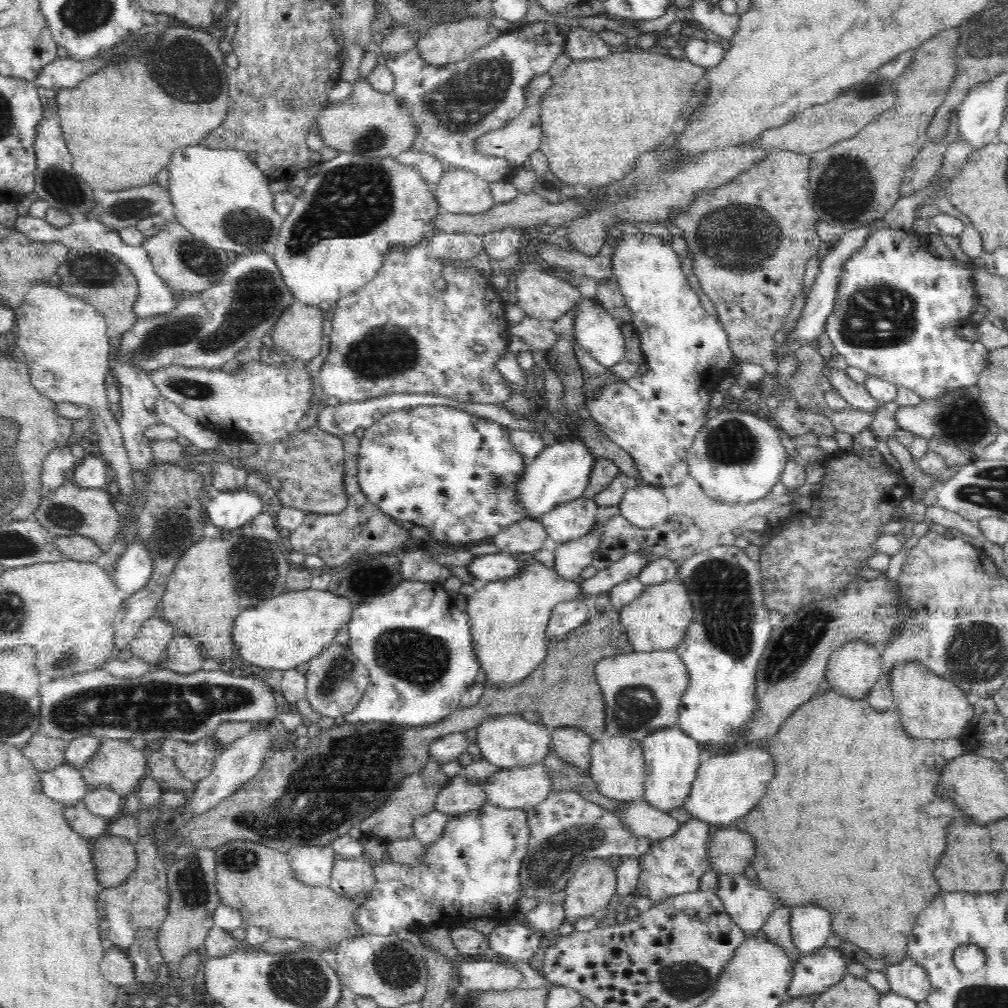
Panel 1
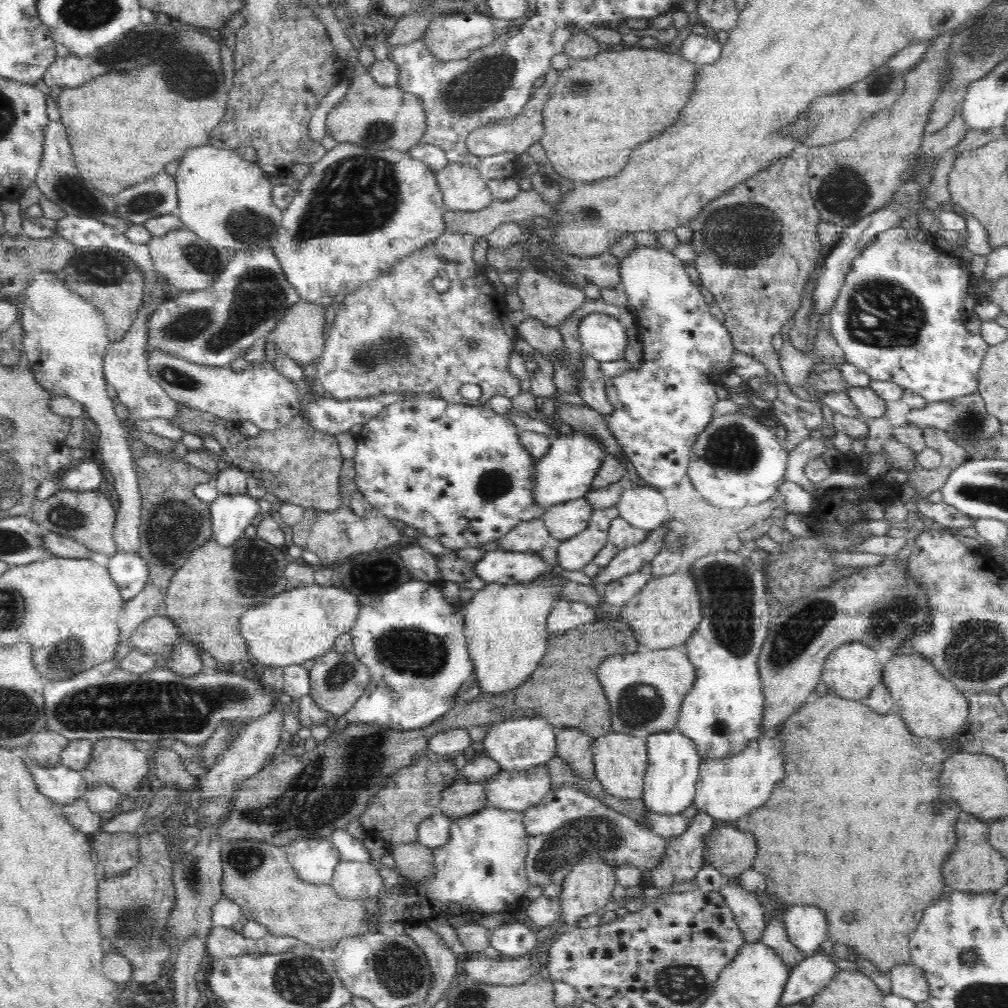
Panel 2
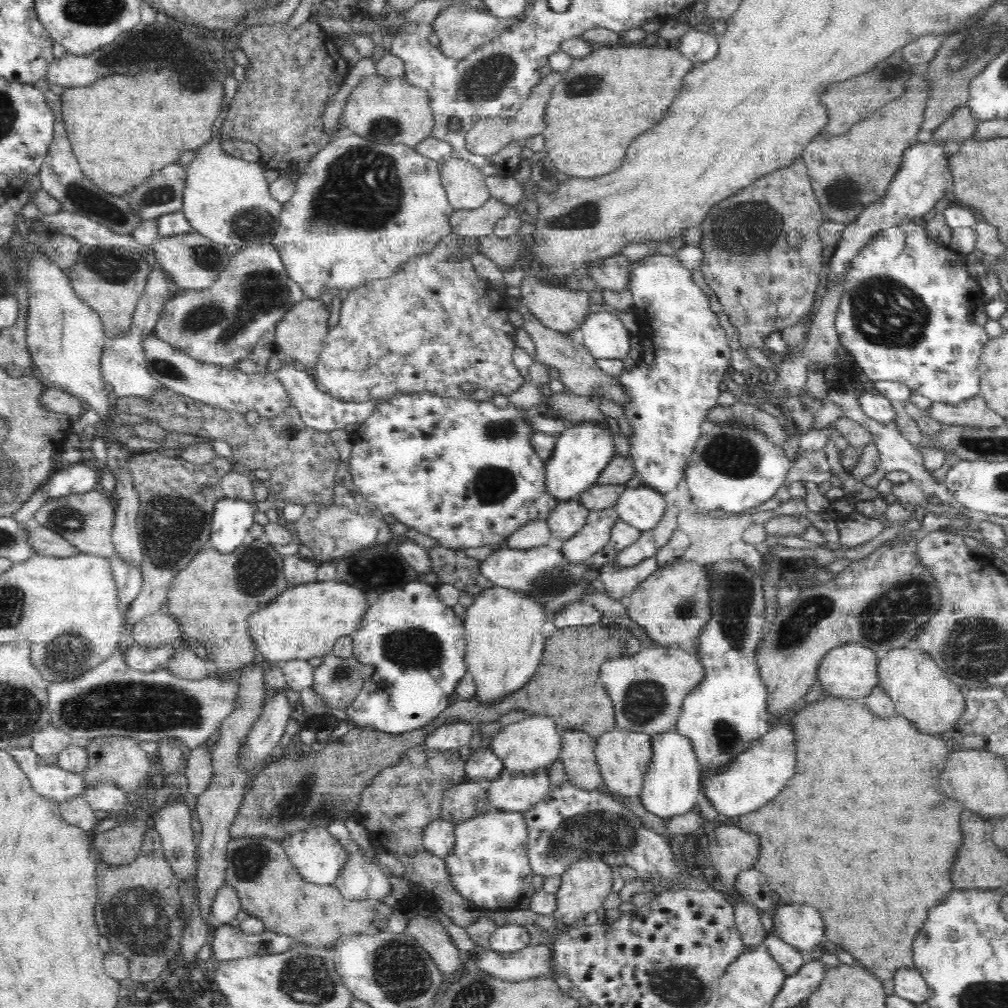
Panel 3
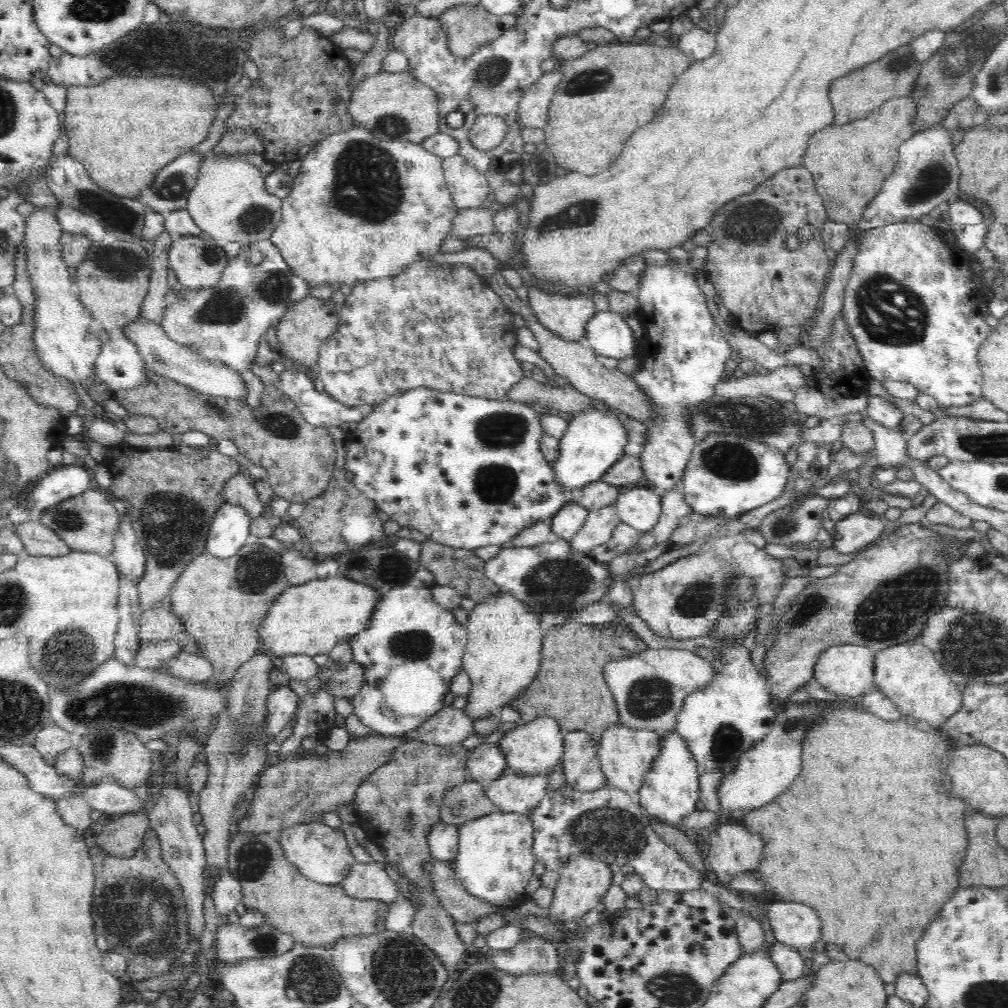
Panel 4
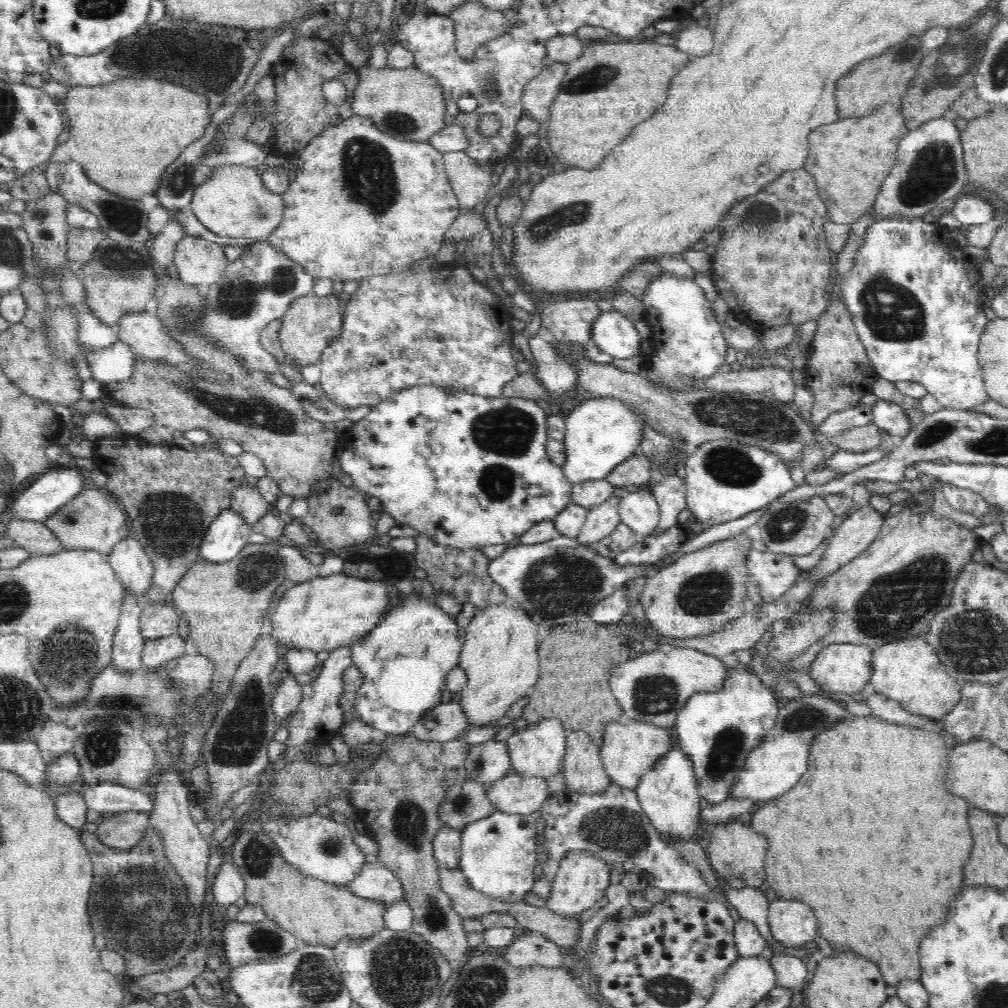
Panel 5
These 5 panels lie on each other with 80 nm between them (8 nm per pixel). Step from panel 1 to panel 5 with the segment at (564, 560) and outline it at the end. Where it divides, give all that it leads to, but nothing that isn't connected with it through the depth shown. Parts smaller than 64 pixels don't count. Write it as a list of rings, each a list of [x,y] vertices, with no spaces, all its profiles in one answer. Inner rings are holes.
[[[612,496],[600,506],[589,509],[586,522],[576,536],[580,544],[595,544],[604,536],[608,536],[621,523],[618,503],[619,499]]]

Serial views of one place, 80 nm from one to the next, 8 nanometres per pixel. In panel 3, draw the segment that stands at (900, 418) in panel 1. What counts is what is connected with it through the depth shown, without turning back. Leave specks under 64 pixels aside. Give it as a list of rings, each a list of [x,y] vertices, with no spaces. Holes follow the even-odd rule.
[[[979,394],[972,398],[965,398],[955,405],[933,402],[925,412],[940,424],[955,424],[970,428],[996,428],[996,426],[1002,426],[1006,419],[990,410],[985,398]]]

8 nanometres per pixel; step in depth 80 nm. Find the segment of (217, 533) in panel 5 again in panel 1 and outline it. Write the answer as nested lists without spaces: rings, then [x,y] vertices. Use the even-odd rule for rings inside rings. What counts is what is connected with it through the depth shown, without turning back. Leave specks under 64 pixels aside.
[[[240,487],[228,491],[220,491],[215,498],[204,504],[206,515],[218,529],[234,530],[248,524],[252,518],[262,513],[261,494]]]

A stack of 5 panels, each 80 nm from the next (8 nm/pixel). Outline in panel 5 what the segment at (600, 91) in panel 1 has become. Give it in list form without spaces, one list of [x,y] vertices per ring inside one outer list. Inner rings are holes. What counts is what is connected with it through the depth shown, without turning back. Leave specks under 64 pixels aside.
[[[621,39],[618,42],[598,41],[585,47],[582,56],[566,63],[566,74],[558,96],[551,104],[550,116],[547,120],[547,138],[556,160],[584,170],[594,170],[604,162],[604,158],[616,148],[640,122],[654,116],[654,112],[662,106],[668,96],[670,80],[678,74],[682,66],[690,62],[691,55],[680,52],[675,45],[660,45],[653,40],[633,42]]]

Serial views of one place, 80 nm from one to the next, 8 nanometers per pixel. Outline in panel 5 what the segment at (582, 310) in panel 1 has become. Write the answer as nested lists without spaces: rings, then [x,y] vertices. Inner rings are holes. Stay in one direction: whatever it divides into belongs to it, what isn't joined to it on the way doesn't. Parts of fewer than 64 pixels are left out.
[[[617,311],[601,312],[592,323],[592,342],[614,358],[632,358],[640,354],[642,339],[634,321]]]

